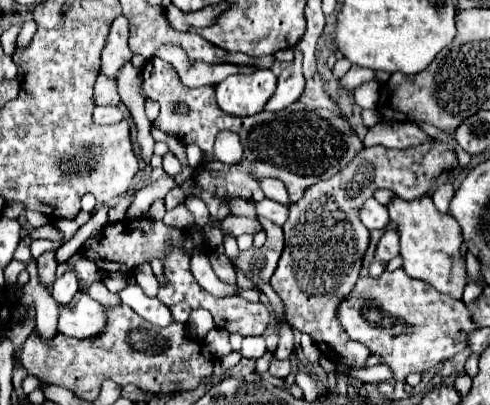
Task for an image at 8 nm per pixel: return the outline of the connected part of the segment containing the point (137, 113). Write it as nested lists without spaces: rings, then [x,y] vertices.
[[[128,63],[120,69],[116,81],[118,81],[118,93],[122,97],[122,103],[130,109],[132,119],[134,119],[136,129],[138,129],[138,143],[142,149],[142,159],[150,161],[156,141],[150,135],[152,123],[148,121],[148,117],[144,113],[146,97],[142,97],[142,79],[140,79],[138,71],[132,67],[132,63]]]

